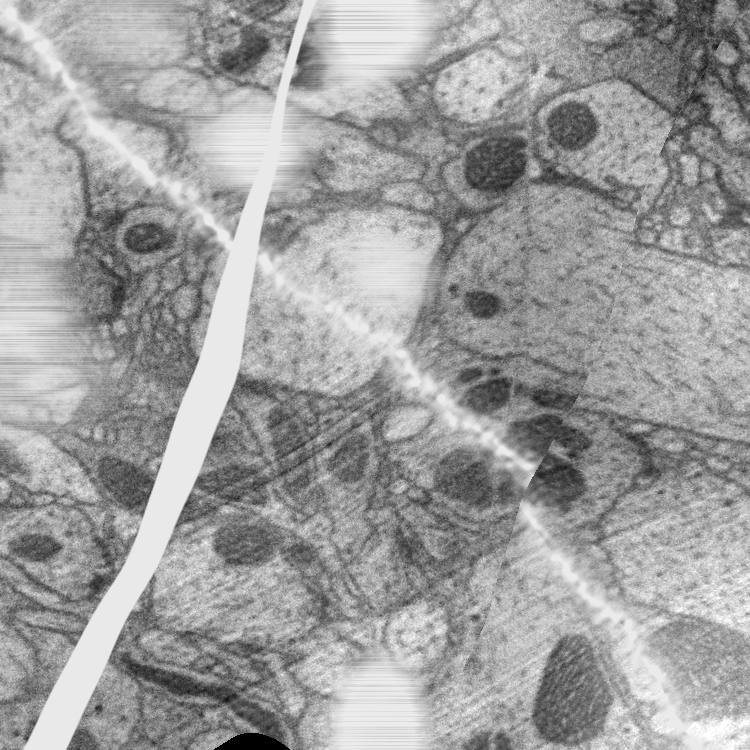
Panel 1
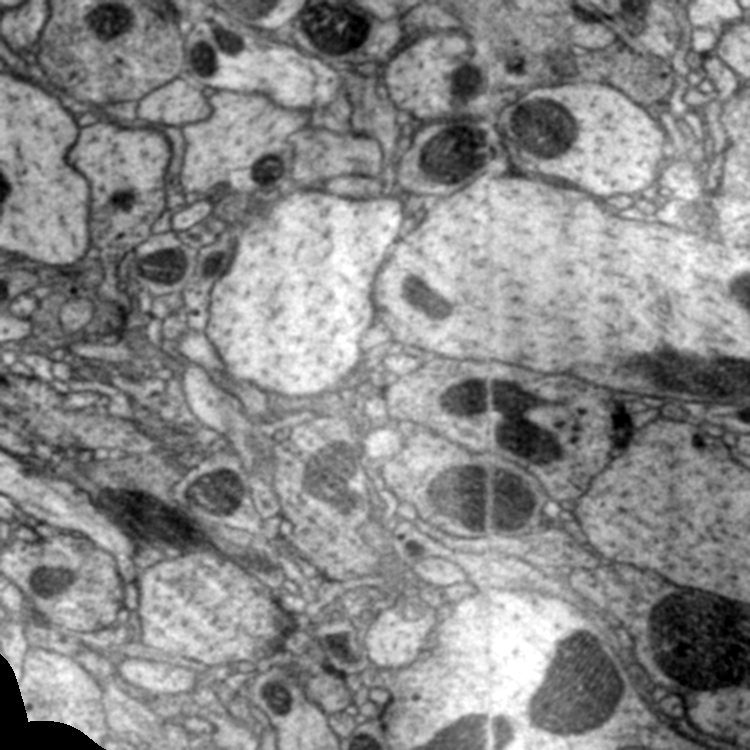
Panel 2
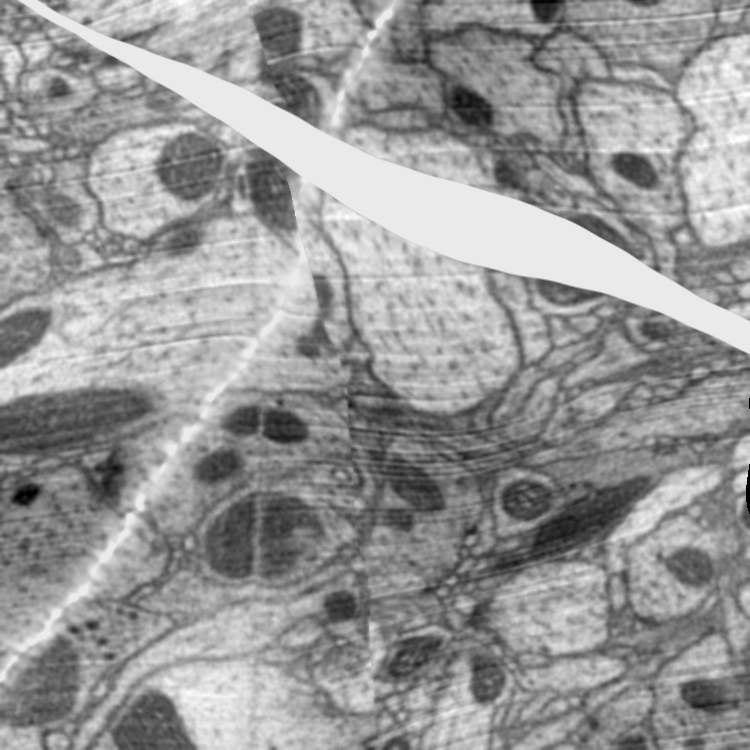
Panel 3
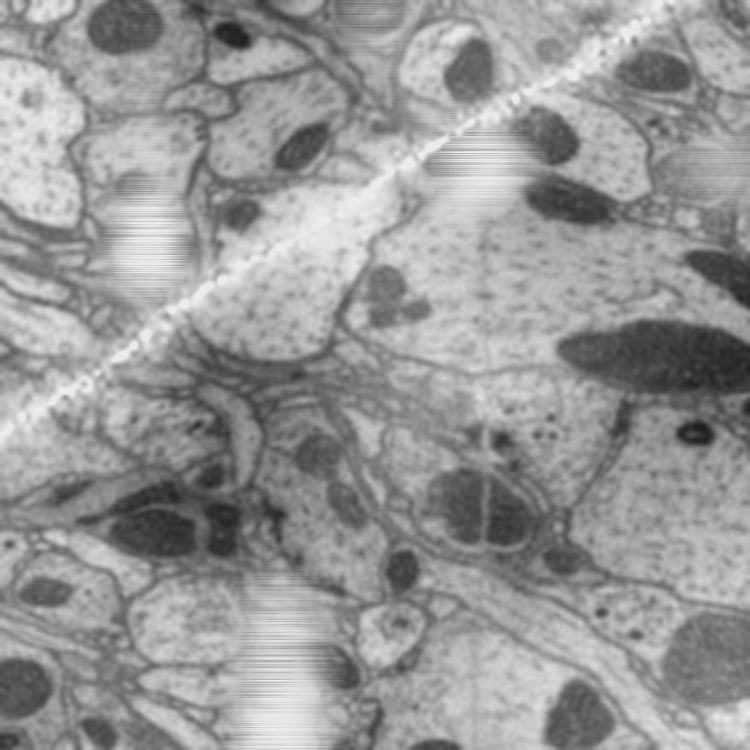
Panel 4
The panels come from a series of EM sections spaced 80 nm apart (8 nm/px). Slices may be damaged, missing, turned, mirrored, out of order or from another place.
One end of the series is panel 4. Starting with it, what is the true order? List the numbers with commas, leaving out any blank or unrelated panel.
4, 3, 2, 1

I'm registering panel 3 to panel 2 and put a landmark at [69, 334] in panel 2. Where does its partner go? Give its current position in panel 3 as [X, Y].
[693, 339]

